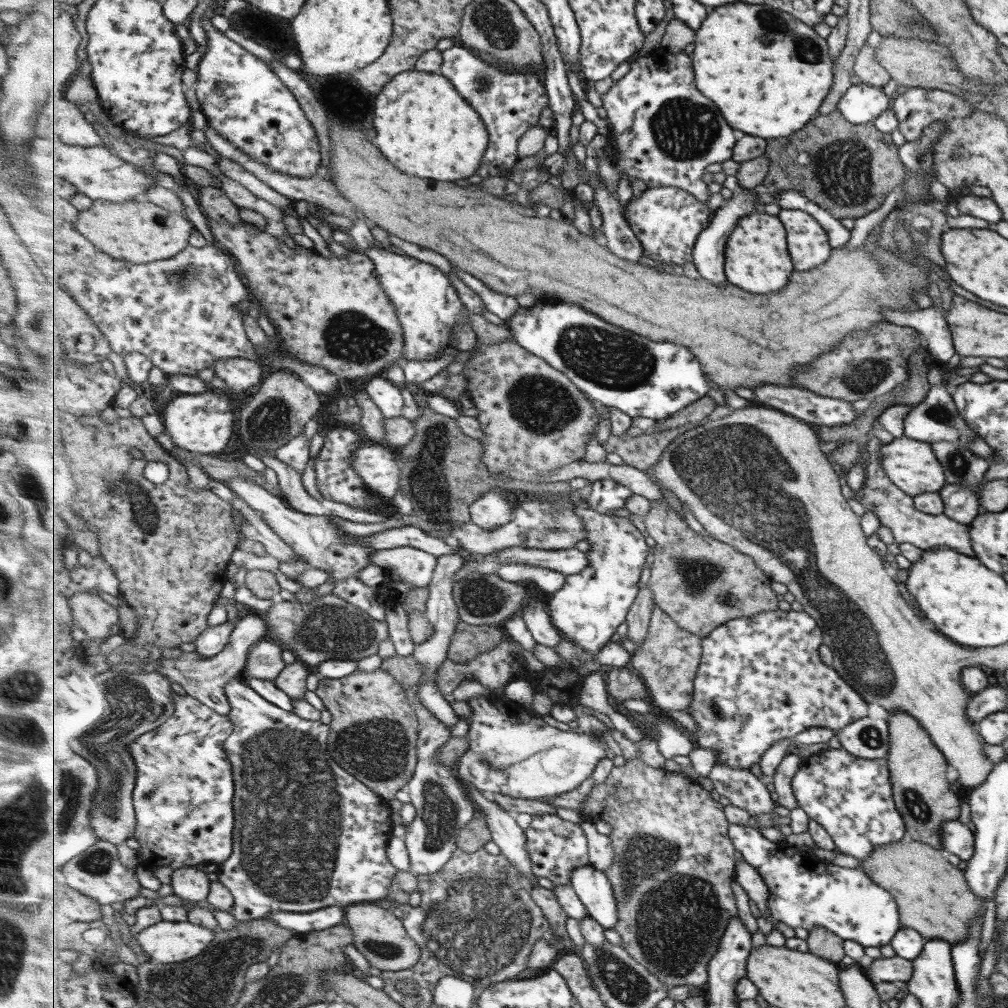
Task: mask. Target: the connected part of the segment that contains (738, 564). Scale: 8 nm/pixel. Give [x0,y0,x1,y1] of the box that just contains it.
[643,500,781,638]

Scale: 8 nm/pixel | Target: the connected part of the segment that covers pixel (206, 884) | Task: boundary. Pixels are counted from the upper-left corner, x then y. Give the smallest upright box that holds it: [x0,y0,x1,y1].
[171,867,212,904]

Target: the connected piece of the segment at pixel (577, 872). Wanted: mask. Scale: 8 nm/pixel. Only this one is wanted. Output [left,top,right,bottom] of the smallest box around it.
[571,865,619,930]

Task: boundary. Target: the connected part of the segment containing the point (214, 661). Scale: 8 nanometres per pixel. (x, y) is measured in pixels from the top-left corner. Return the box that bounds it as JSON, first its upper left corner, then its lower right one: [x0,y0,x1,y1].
[155,612,269,716]

